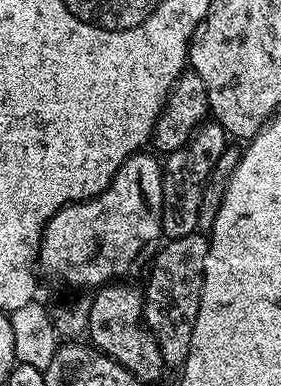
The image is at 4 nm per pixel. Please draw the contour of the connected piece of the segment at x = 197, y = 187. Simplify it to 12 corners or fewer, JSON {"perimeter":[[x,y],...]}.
{"perimeter":[[207,121],[162,163],[162,234],[198,231],[204,185],[228,146]]}

